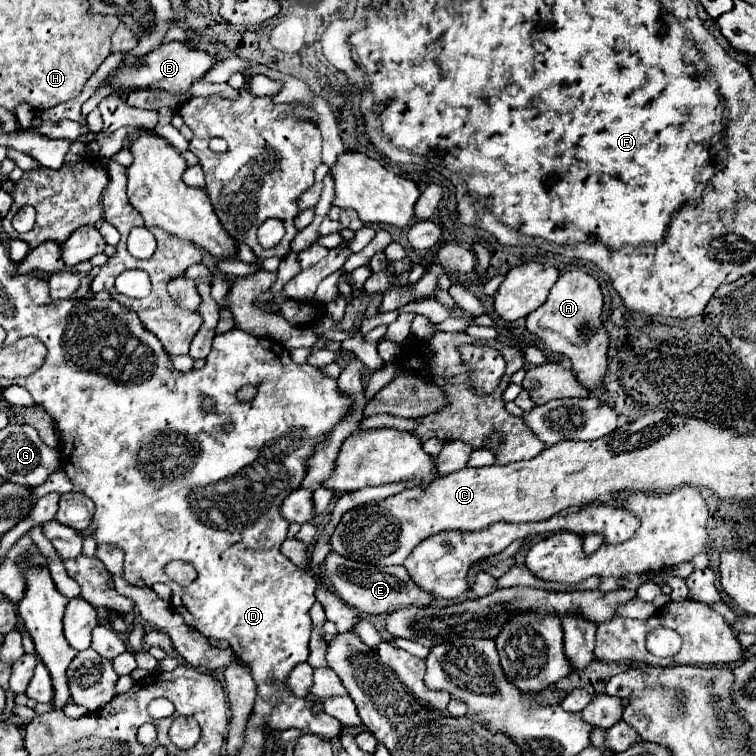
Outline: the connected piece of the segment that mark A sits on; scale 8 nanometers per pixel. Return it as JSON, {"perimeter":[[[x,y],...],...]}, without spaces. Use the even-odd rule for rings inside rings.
{"perimeter":[[[568,271],[558,277],[546,303],[526,317],[526,329],[540,337],[552,351],[570,357],[572,371],[576,373],[578,381],[592,393],[602,391],[602,379],[606,371],[608,335],[600,321],[602,305],[604,301],[598,281],[582,271]]]}

